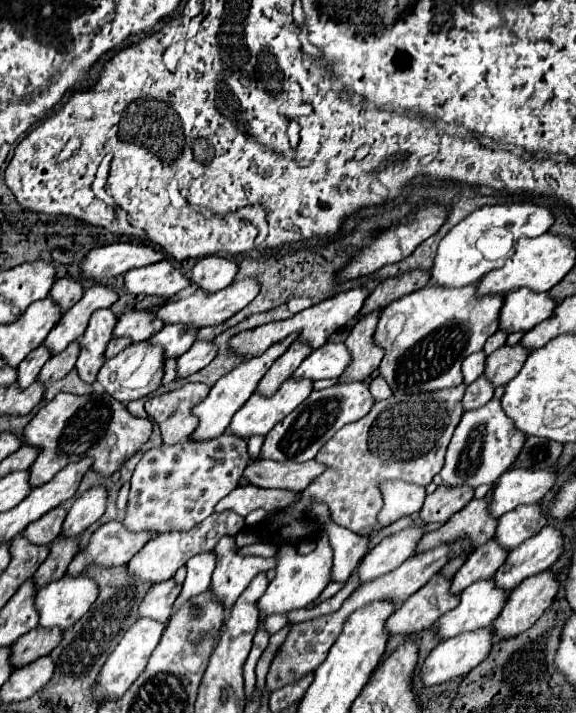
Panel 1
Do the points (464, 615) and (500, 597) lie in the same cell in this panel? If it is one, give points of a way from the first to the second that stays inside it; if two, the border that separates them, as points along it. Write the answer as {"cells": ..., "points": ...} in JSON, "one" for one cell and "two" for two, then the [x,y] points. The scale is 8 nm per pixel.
{"cells":"one","points":[[465,607]]}

